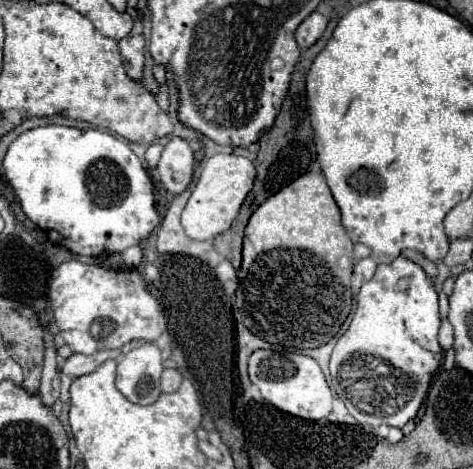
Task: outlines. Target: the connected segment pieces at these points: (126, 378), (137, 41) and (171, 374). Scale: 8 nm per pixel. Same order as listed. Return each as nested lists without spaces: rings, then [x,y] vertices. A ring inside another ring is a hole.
[[[142,343],[118,359],[116,387],[134,403],[154,403],[160,395],[162,369],[160,349],[154,343]]]
[[[136,35],[136,37],[124,37],[118,41],[122,59],[124,59],[124,69],[126,75],[132,81],[140,81],[142,79],[142,67],[144,67],[144,37]]]
[[[164,369],[162,373],[162,393],[172,393],[180,387],[182,375],[176,369]]]

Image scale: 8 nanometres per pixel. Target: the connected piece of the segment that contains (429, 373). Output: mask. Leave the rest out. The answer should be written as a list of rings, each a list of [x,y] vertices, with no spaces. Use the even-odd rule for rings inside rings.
[[[396,257],[388,265],[378,265],[372,279],[364,279],[353,268],[350,291],[353,295],[350,314],[355,310],[356,313],[348,331],[338,339],[334,347],[330,359],[330,385],[358,423],[368,423],[372,427],[380,427],[384,423],[392,427],[404,427],[408,419],[416,417],[428,393],[430,379],[434,377],[442,361],[442,347],[438,345],[438,327],[440,327],[440,317],[442,319],[448,317],[448,295],[444,291],[436,295],[432,281],[426,277],[424,269],[404,257]],[[408,337],[414,339],[416,345],[408,345]]]

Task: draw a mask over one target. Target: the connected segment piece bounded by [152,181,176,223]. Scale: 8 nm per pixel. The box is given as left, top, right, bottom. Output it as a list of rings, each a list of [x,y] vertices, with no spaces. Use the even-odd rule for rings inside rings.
[[[152,181],[152,185],[154,185],[154,207],[156,207],[156,211],[158,211],[158,215],[160,215],[160,223],[162,223],[162,219],[164,219],[164,215],[166,215],[168,207],[170,207],[170,203],[172,203],[172,199],[174,199],[176,195],[172,195],[172,193],[164,187],[162,181],[158,183]]]

